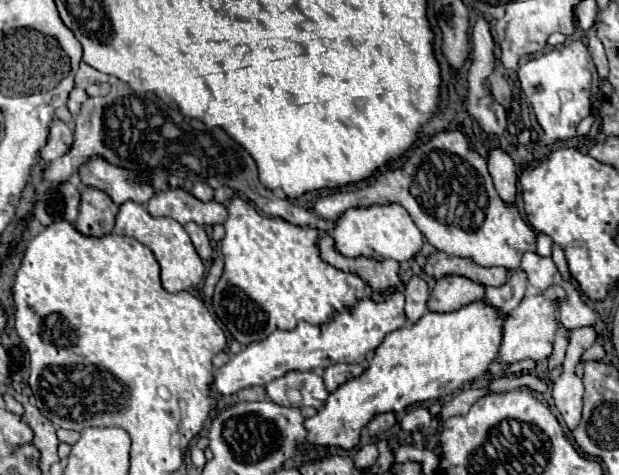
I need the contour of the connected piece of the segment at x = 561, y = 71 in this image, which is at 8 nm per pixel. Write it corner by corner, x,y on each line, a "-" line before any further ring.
579,40
569,42
567,46
555,46
549,48
549,52
541,54
539,58
533,56
519,68
519,80
521,90
525,92
527,100
533,106
533,112
537,116
539,126
543,128
543,134
539,134
537,144
549,146
559,140
571,140
575,138
577,124
589,116
591,112
591,54
587,46

